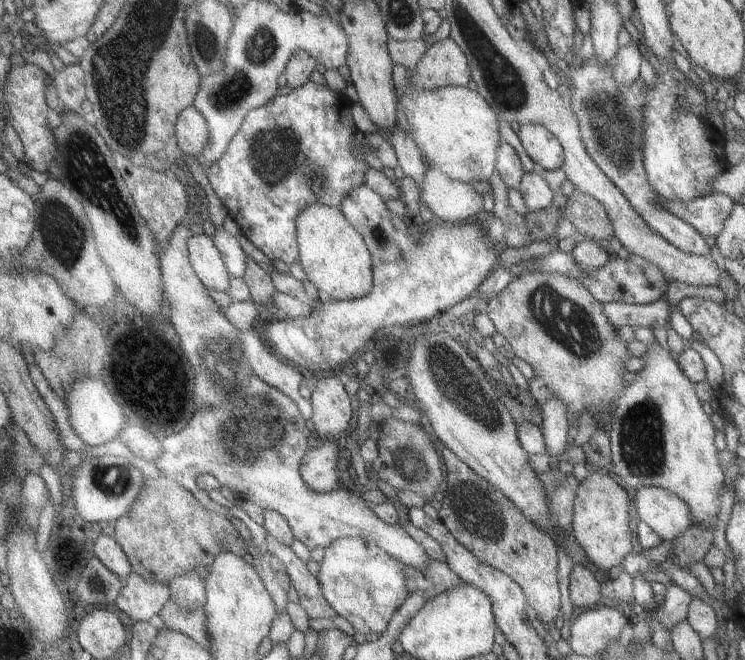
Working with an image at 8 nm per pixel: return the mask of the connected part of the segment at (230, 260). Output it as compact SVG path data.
M216 228L215 241L225 258L225 264L233 277L244 277L248 269L249 255L244 250L239 236L230 234L224 228Z

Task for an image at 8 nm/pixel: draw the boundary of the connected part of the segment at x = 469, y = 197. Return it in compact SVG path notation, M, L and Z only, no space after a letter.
M430 169L422 182L421 198L430 206L435 221L466 220L482 210L482 195L471 184L442 176L438 170Z

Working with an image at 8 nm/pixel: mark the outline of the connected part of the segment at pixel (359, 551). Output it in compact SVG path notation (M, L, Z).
M346 537L326 550L318 578L326 600L354 626L356 632L364 635L386 633L398 610L410 598L404 566L386 550L362 538Z

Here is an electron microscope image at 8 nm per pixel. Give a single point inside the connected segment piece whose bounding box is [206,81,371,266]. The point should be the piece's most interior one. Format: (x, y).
(300, 148)

